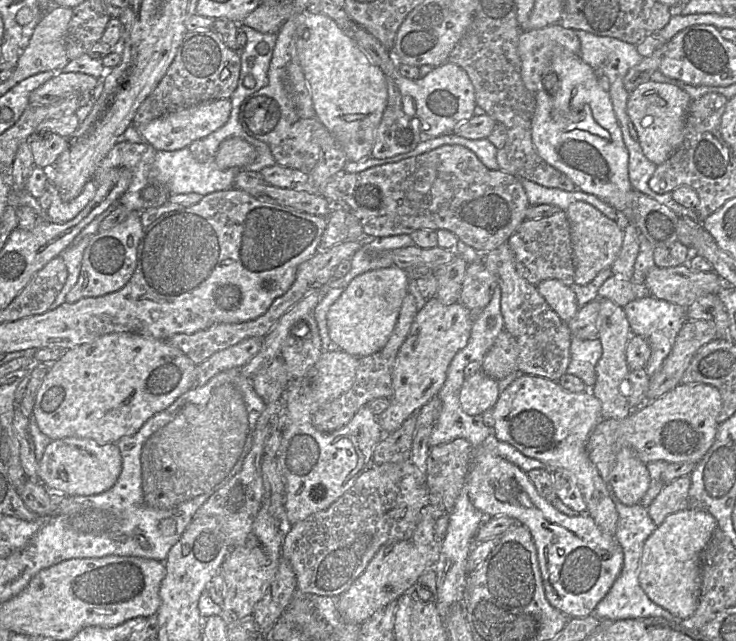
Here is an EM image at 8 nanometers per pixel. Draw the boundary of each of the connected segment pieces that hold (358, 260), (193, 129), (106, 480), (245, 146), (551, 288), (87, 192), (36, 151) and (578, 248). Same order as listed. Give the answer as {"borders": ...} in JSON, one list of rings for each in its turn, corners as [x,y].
{"borders":[[[[408,234],[394,235],[376,238],[373,236],[363,236],[361,239],[363,246],[351,259],[351,269],[339,279],[331,279],[327,283],[327,290],[334,288],[345,289],[351,280],[367,271],[394,266],[389,257],[379,257],[381,251],[408,247],[415,245]]],[[[230,99],[204,101],[199,104],[168,113],[146,124],[136,126],[142,138],[156,151],[174,151],[188,147],[222,127],[231,113]]],[[[67,437],[52,440],[38,461],[39,481],[50,491],[63,492],[66,496],[90,496],[110,489],[117,481],[122,468],[122,458],[116,443],[99,444],[93,439]]],[[[238,137],[225,139],[219,146],[215,162],[221,169],[243,168],[257,158],[253,145]]],[[[548,279],[540,282],[536,288],[565,323],[569,322],[578,312],[576,295],[570,286],[557,279]]],[[[49,180],[47,190],[52,195],[52,203],[47,211],[47,219],[54,223],[65,223],[75,218],[92,200],[97,190],[97,182],[88,181],[82,192],[72,201],[64,202],[58,190]]],[[[52,132],[35,133],[29,140],[34,164],[50,169],[67,146],[68,138]]],[[[584,201],[571,203],[566,210],[574,252],[574,283],[586,285],[603,269],[611,267],[623,243],[623,224],[606,217]]]]}

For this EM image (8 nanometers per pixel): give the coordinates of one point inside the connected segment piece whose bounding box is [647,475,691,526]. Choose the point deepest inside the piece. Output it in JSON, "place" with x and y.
{"place":[673,497]}

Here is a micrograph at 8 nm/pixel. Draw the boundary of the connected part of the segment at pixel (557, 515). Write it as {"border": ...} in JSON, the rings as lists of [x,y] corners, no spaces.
{"border":[[[482,446],[475,448],[465,486],[471,503],[486,518],[505,515],[529,530],[537,550],[545,595],[553,607],[569,618],[594,614],[596,605],[608,593],[623,566],[623,550],[615,537],[604,534],[586,512],[576,516],[561,513],[551,502],[538,494],[527,473],[515,464],[487,451]]]}

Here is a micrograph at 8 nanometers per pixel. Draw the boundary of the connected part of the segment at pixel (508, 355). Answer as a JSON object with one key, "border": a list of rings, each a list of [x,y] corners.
{"border":[[[503,330],[485,354],[481,370],[496,380],[502,380],[518,371],[518,356],[519,347],[515,338]]]}

